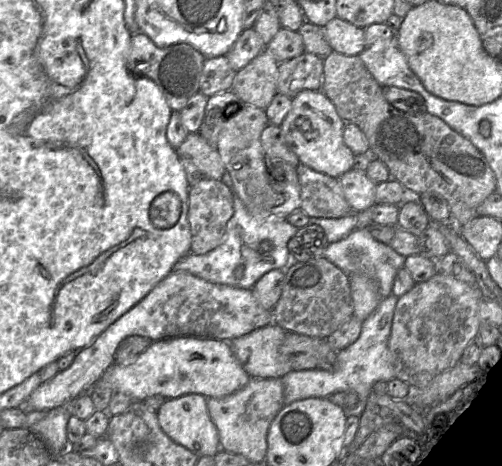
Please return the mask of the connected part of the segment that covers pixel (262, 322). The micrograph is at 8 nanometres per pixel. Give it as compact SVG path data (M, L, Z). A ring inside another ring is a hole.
M171 271L155 288L129 311L118 318L90 344L77 352L72 364L59 371L53 378L40 384L22 405L27 412L48 412L69 404L71 400L86 392L101 378L102 374L114 363L115 352L120 343L130 336L142 336L156 342L163 339L192 336L198 338L219 339L230 342L252 331L273 323L272 311L264 309L255 299L252 289L235 288L212 283L183 271Z

